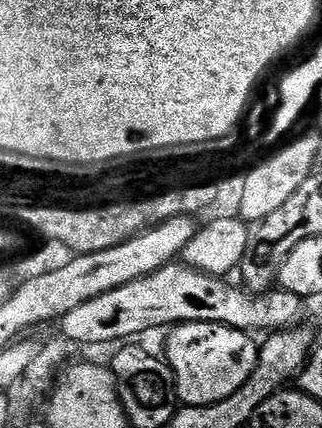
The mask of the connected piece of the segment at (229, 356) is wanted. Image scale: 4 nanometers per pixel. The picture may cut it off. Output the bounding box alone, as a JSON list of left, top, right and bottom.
[166,321,260,406]

